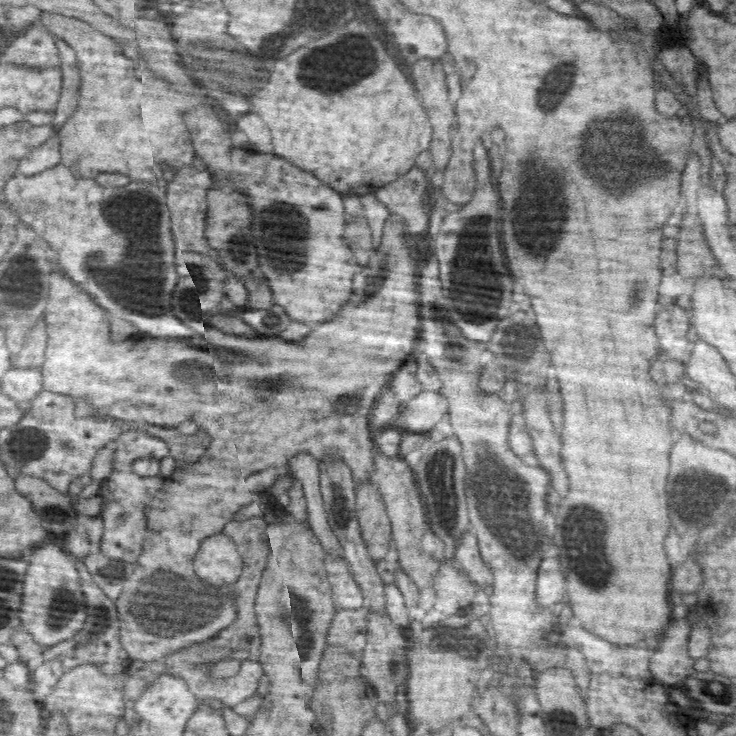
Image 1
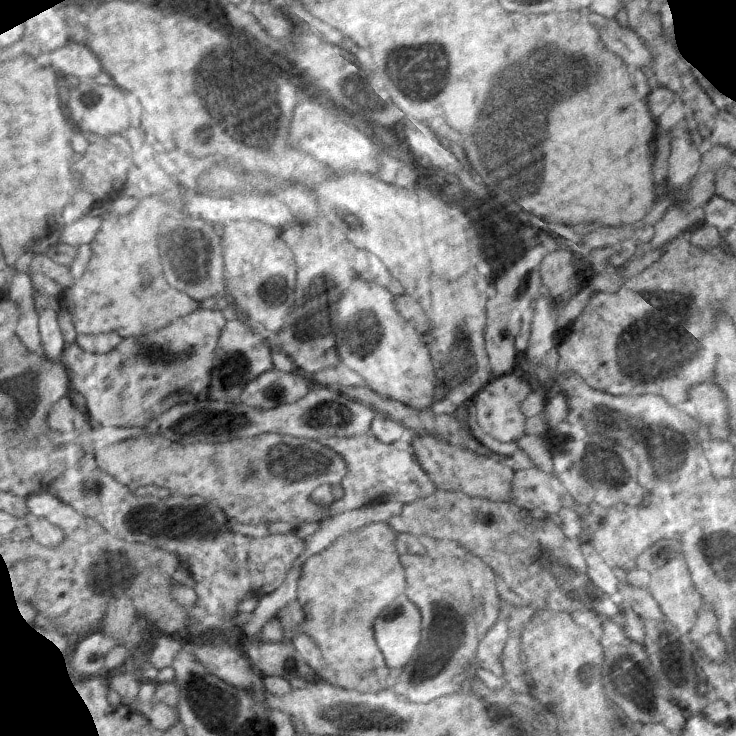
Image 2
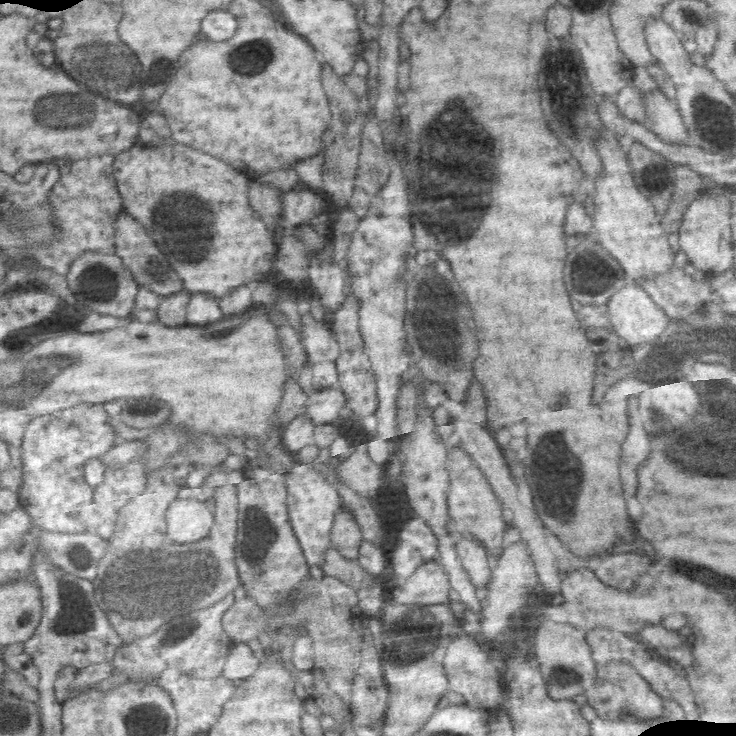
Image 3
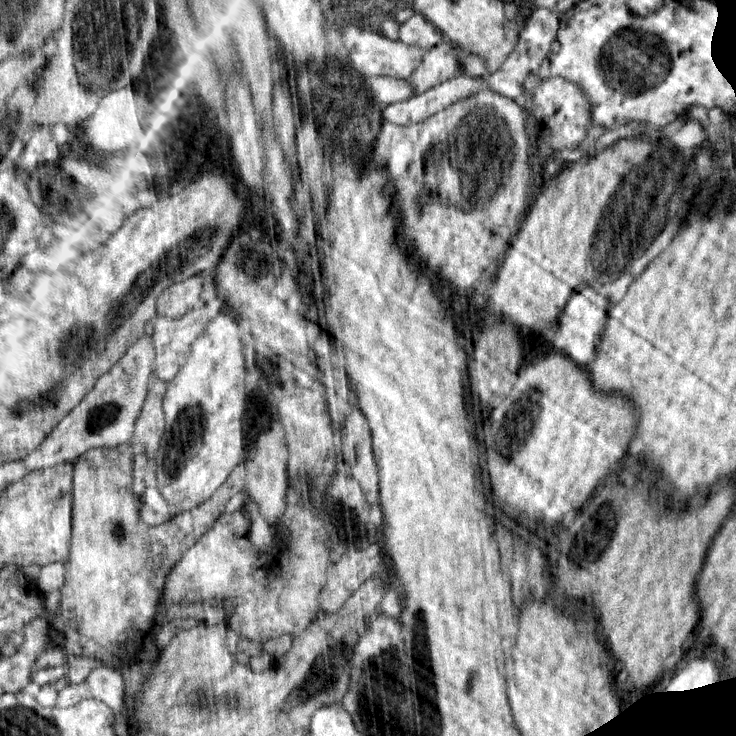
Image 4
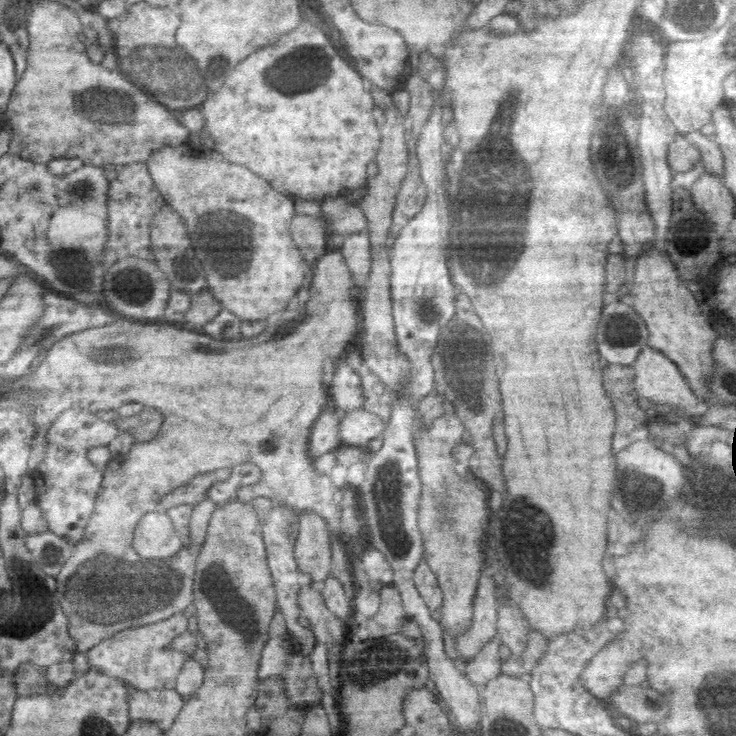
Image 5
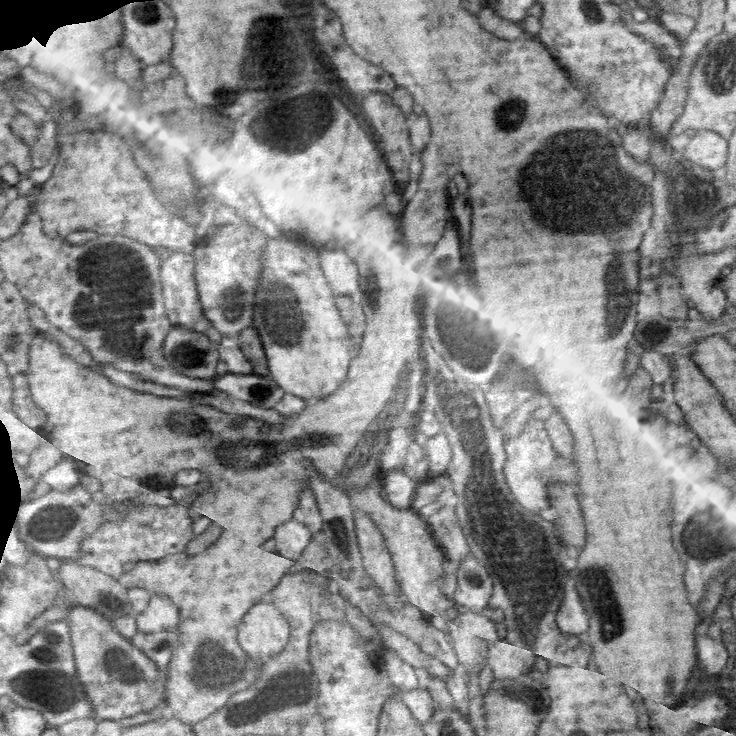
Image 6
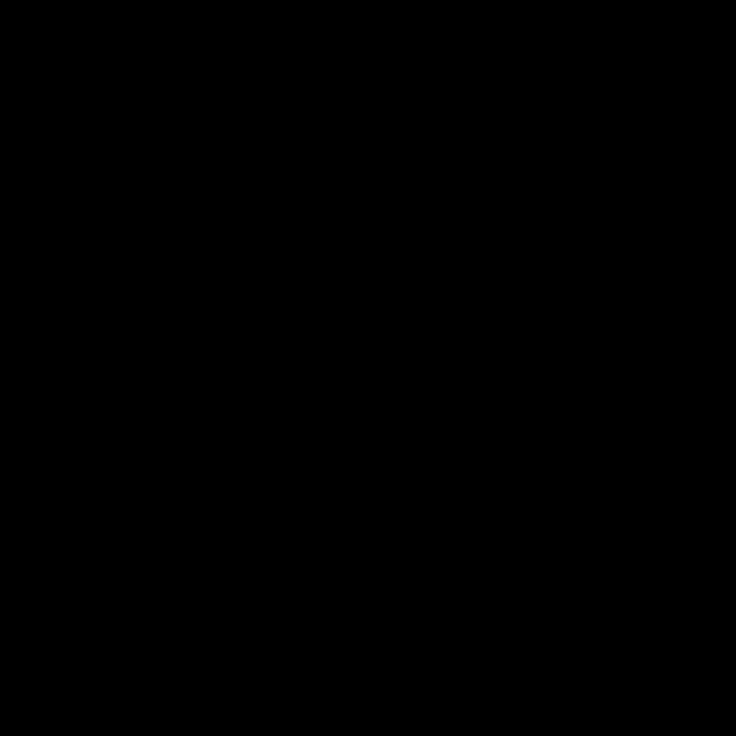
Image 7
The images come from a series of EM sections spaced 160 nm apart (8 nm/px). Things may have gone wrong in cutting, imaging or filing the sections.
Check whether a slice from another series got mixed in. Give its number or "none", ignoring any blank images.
4

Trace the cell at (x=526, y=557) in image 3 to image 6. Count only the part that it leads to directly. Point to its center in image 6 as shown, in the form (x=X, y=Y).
(x=573, y=619)

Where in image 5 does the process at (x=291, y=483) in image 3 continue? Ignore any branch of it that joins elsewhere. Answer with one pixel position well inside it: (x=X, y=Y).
(x=285, y=575)

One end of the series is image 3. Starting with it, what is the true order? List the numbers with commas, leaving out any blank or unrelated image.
3, 5, 1, 6, 2

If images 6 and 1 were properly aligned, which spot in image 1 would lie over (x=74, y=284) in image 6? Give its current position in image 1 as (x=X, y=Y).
(x=95, y=229)

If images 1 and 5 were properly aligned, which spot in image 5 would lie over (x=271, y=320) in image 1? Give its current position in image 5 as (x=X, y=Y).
(x=221, y=332)

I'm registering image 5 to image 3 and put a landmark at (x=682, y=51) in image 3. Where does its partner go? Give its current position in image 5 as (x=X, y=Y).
(x=730, y=109)

